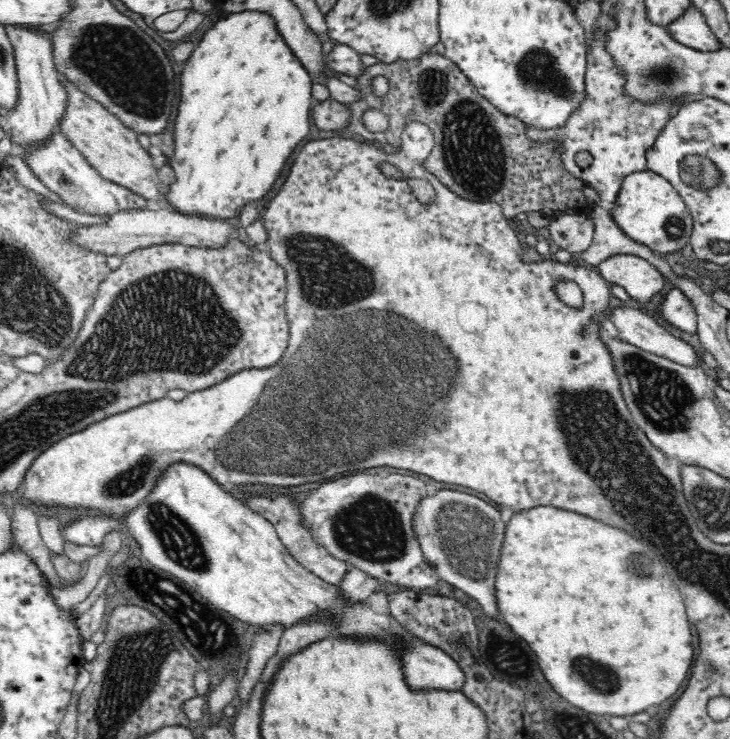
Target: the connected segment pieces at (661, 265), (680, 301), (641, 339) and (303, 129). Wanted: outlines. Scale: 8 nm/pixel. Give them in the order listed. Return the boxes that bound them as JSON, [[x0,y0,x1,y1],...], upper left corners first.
[[576,206,674,278],[661,287,696,333],[608,307,701,366],[164,12,312,220]]

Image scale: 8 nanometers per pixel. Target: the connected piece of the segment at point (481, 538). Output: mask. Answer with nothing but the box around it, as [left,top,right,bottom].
[412,490,504,620]

